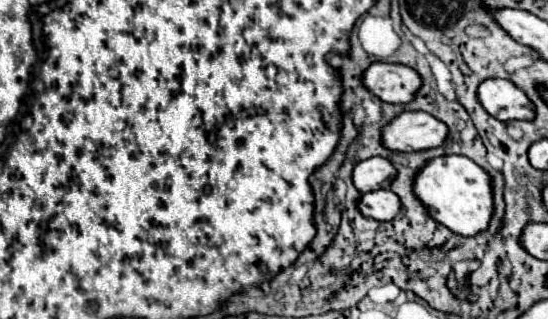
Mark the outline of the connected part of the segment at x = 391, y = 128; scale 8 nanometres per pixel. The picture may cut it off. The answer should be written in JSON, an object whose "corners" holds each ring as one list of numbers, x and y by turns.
{"corners":[[403,111,381,127,381,145,391,151,421,151,443,145,445,123,425,111]]}

